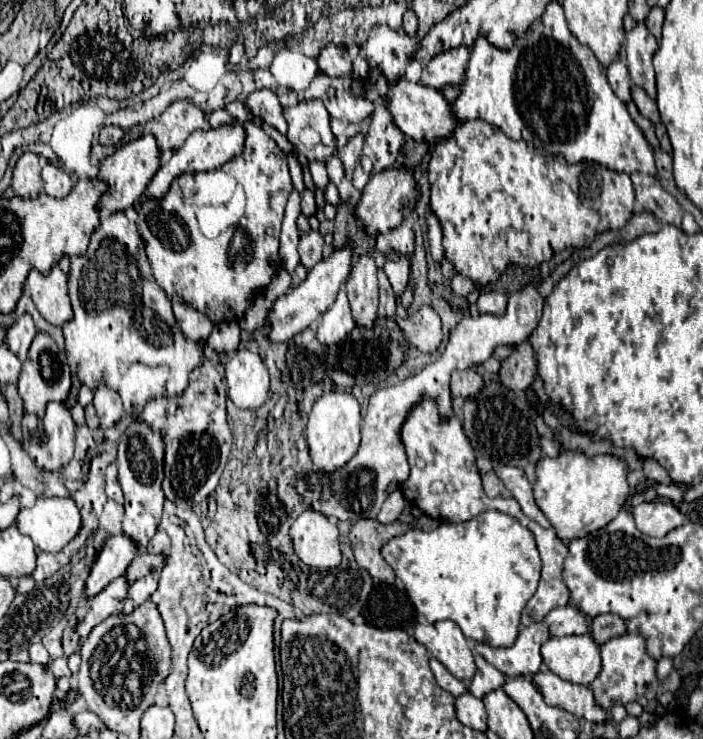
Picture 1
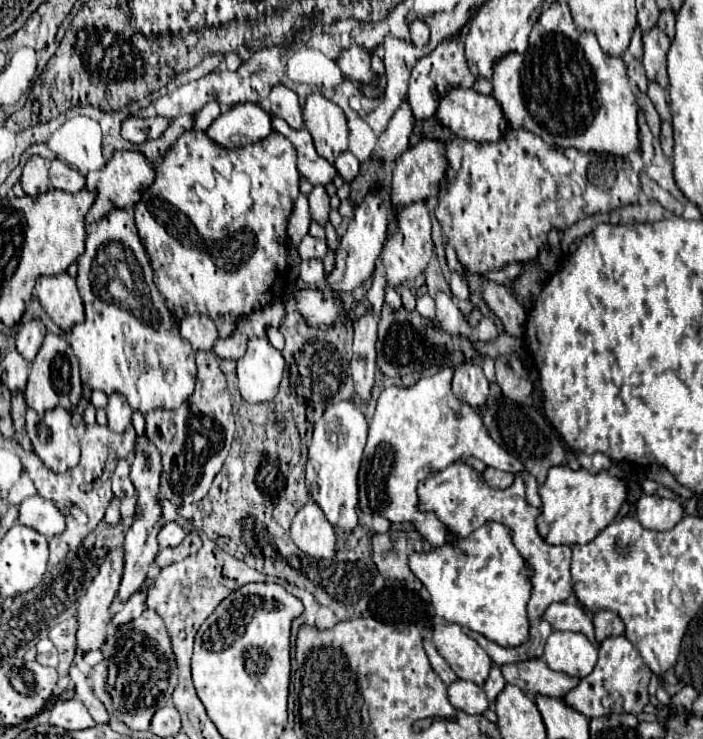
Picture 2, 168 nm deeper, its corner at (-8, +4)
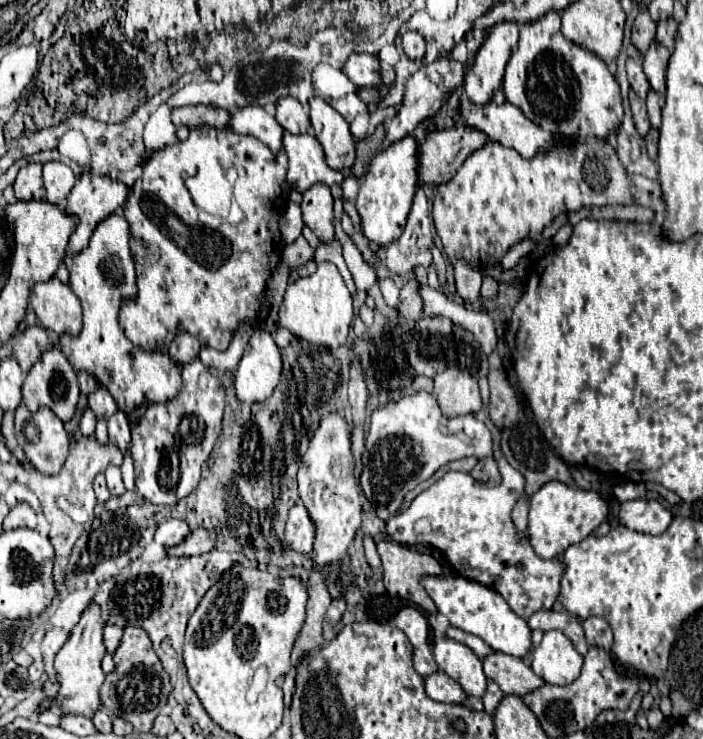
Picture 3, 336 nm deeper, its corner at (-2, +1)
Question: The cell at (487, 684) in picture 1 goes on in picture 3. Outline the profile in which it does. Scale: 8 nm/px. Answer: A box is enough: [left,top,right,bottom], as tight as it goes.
[483,681,505,713]

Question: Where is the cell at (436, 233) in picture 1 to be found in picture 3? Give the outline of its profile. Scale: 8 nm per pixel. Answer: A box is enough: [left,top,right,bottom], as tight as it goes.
[453,261,481,301]

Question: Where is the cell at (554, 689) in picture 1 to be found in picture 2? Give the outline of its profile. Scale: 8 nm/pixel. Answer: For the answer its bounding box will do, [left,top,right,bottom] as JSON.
[501,658,579,698]

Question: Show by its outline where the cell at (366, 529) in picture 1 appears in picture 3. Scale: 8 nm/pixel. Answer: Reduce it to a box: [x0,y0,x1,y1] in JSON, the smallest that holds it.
[377,541,443,613]

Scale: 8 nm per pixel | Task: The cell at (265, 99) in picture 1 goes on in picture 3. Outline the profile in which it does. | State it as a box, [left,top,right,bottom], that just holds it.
[275,95,309,135]

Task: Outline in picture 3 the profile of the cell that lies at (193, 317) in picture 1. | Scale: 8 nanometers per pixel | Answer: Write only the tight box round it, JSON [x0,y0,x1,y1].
[169,333,201,365]

